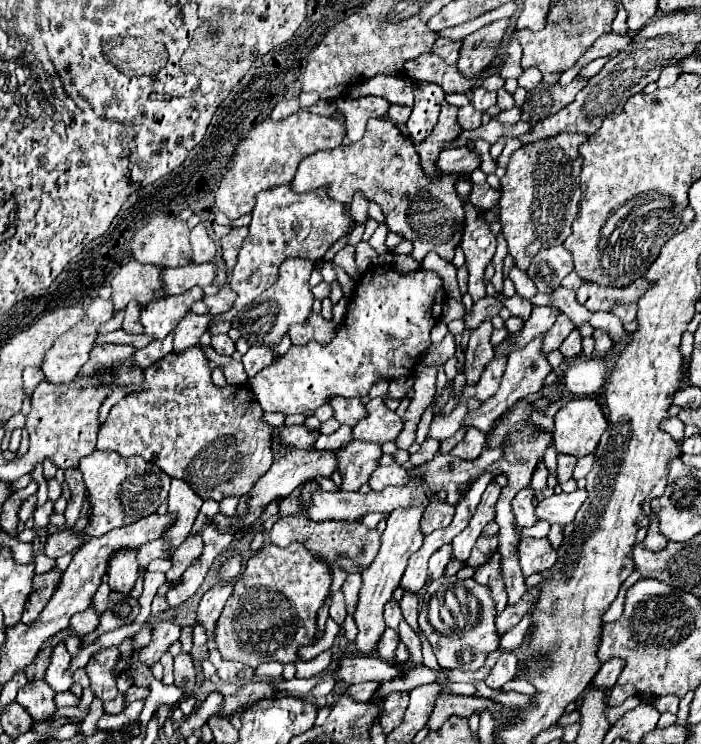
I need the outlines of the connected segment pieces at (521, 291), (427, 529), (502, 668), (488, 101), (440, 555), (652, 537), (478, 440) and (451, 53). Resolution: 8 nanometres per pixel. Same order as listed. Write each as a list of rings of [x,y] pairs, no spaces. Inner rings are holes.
[[[512,268],[512,272],[510,272],[508,278],[514,282],[516,294],[518,294],[518,296],[524,296],[526,300],[530,300],[530,298],[538,292],[536,286],[532,284],[532,280],[526,276],[526,272],[522,272],[520,268]]]
[[[430,502],[422,516],[422,532],[432,534],[434,530],[446,528],[454,518],[454,506],[444,502]]]
[[[514,652],[502,654],[502,656],[498,658],[498,662],[494,664],[494,668],[490,670],[490,674],[486,676],[484,682],[486,682],[486,686],[500,690],[506,682],[510,682],[510,680],[516,678],[518,668],[520,668],[520,666],[518,666],[518,658],[516,658]]]
[[[478,86],[478,88],[472,92],[472,104],[474,104],[476,110],[486,112],[490,106],[496,104],[496,92],[488,92],[488,90],[484,90],[484,88]]]
[[[444,544],[440,550],[436,550],[430,558],[430,578],[440,578],[444,566],[448,564],[448,560],[452,558],[452,544]]]
[[[654,518],[652,520],[652,524],[648,526],[648,536],[644,538],[644,542],[642,542],[648,550],[660,550],[660,548],[664,548],[666,544],[668,544],[668,540],[660,534],[660,530],[658,530],[658,520]]]
[[[468,428],[464,440],[460,444],[456,444],[452,454],[462,458],[462,460],[474,460],[474,458],[478,458],[480,452],[484,450],[484,436],[486,434],[476,430],[476,428]]]
[[[438,38],[434,52],[436,52],[442,60],[446,60],[446,64],[456,64],[458,58],[460,58],[460,48],[462,48],[462,40]]]

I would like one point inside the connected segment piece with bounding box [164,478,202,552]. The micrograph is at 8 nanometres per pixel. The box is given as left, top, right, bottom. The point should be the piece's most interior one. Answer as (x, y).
(183, 501)

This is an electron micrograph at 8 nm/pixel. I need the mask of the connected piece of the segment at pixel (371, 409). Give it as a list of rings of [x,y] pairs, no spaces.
[[[382,398],[368,400],[368,416],[360,420],[360,424],[354,428],[354,438],[368,440],[368,442],[390,442],[396,434],[400,434],[402,420],[396,412],[388,410],[382,402]]]

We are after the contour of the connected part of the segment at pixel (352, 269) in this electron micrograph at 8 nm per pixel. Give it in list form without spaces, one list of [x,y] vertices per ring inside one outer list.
[[[344,246],[336,256],[334,256],[334,264],[340,266],[352,280],[360,280],[360,270],[356,268],[354,262],[354,246]]]

